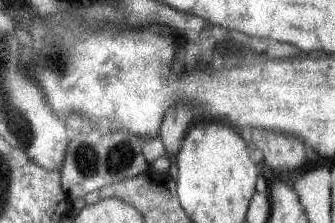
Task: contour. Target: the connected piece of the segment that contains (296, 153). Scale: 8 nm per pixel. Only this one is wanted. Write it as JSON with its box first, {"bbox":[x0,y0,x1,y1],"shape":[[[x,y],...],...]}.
{"bbox":[250,130,306,174],"shape":[[[252,130],[250,136],[258,146],[258,150],[262,150],[264,155],[262,162],[266,162],[270,170],[284,174],[304,166],[306,148],[304,144],[300,144],[300,140],[290,140],[288,136],[280,136],[264,130]]]}

